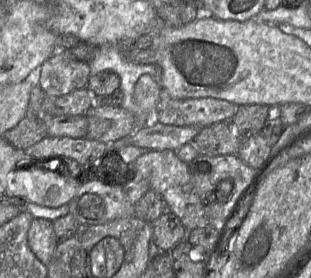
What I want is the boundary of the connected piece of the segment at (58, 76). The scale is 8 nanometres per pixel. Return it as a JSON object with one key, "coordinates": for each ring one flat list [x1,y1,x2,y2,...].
{"coordinates":[[57,51,39,68,37,85,47,97,63,96,86,87,90,77,87,62,70,59]]}

